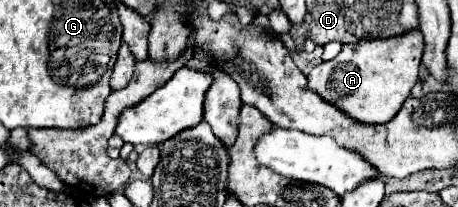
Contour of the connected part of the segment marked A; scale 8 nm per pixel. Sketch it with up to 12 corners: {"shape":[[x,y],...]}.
{"shape":[[424,37],[342,45],[314,93],[356,121],[388,123],[418,83]]}

